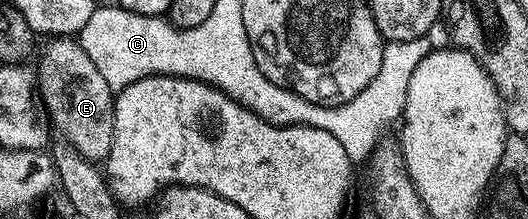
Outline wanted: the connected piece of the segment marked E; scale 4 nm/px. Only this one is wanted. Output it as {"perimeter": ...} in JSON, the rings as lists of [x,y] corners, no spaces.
{"perimeter":[[[56,37],[44,51],[44,56],[40,59],[40,67],[44,70],[44,103],[47,118],[51,126],[60,130],[59,138],[63,142],[74,145],[82,157],[93,161],[107,160],[110,149],[114,145],[114,92],[110,85],[106,85],[106,80],[102,78],[102,73],[86,57],[86,49],[72,37]]]}

